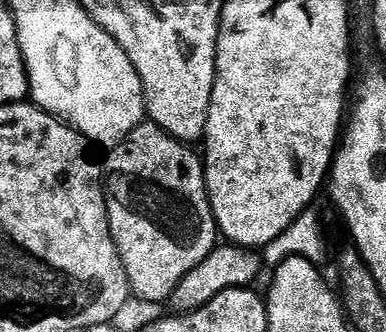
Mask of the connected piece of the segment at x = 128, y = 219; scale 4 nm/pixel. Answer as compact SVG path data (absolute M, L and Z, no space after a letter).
M146 120L103 158L103 170L107 175L103 185L111 236L115 240L115 248L119 248L134 299L165 302L172 294L174 297L181 281L218 245L217 222L213 219L213 209L205 187L205 164L202 155L193 150L196 149L192 145L172 138L163 128Z

